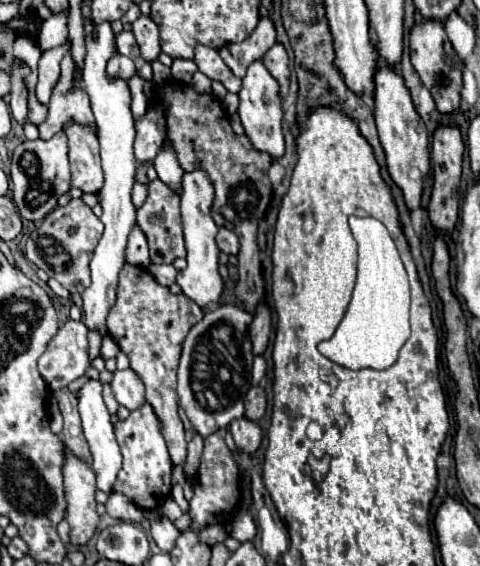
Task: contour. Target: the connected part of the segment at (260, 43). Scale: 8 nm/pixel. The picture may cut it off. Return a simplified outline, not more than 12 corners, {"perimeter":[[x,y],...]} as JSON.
{"perimeter":[[270,18],[240,44],[222,46],[220,58],[236,74],[276,44]]}

